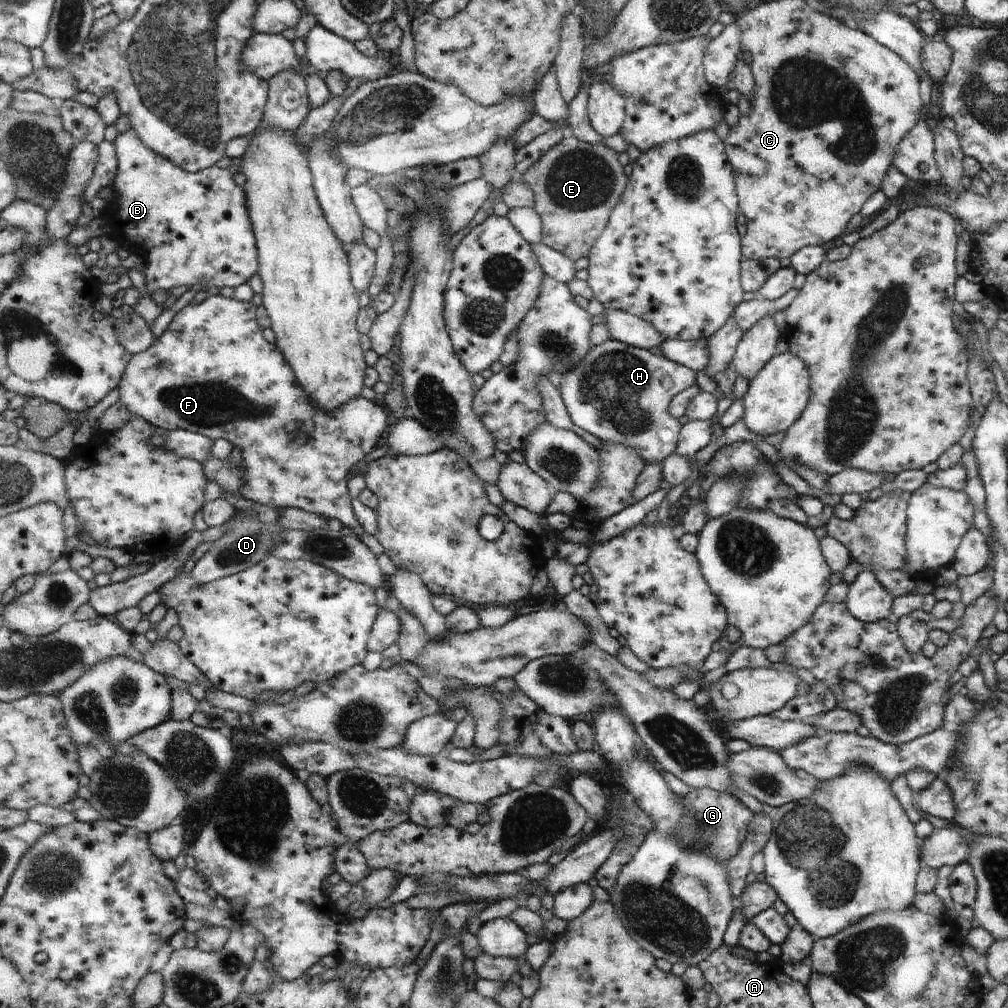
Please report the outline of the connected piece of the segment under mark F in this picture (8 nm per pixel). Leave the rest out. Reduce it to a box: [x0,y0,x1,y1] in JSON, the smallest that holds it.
[119,295,389,536]

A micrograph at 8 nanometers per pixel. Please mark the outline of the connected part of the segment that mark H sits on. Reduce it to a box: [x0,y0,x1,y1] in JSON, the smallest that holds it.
[560,338,697,466]

